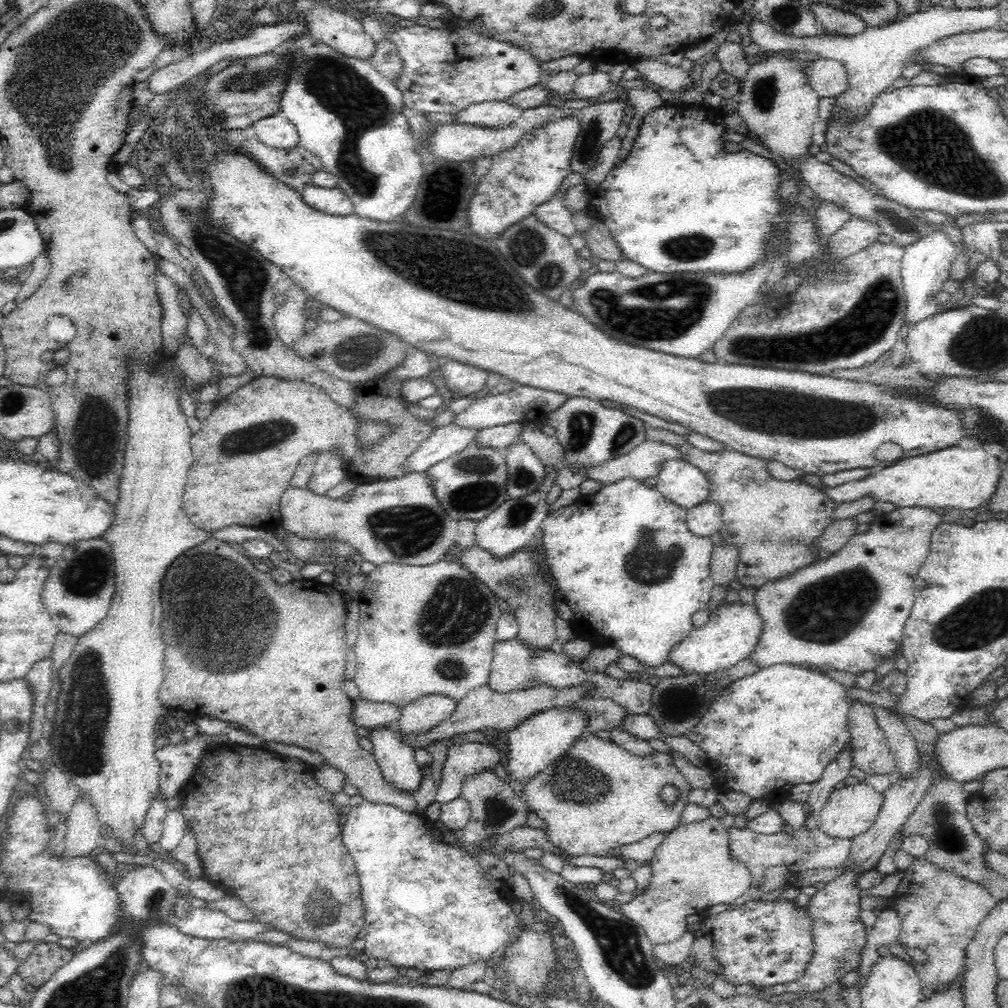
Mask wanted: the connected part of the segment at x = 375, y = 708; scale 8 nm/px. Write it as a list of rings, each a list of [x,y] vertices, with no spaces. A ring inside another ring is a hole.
[[[356,697],[349,717],[357,727],[370,729],[375,726],[394,726],[400,710],[396,704],[370,702]]]

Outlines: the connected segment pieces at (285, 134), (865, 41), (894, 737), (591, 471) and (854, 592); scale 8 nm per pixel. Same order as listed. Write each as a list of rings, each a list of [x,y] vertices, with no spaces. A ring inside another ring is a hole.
[[[282,112],[268,118],[260,119],[251,124],[256,138],[272,148],[280,150],[292,148],[299,142],[298,131],[294,123]]]
[[[932,4],[928,10],[918,10],[907,16],[900,17],[880,26],[870,26],[864,32],[853,36],[810,36],[796,37],[781,34],[770,25],[758,20],[751,21],[749,30],[752,43],[760,46],[763,53],[780,53],[791,51],[796,53],[812,53],[818,59],[832,59],[840,62],[847,71],[848,86],[834,104],[833,114],[848,111],[852,119],[868,112],[880,92],[901,77],[903,70],[916,60],[920,52],[930,48],[932,44],[966,32],[983,31],[991,29],[1000,22],[1000,9],[997,6],[990,8],[960,8],[955,6],[946,8],[939,4]]]
[[[871,704],[872,713],[878,726],[884,731],[889,742],[889,749],[894,757],[900,777],[910,776],[918,768],[919,750],[916,739],[898,717],[894,710],[877,704]]]
[[[644,439],[644,442],[640,443],[630,454],[586,468],[581,476],[598,480],[602,484],[612,484],[616,480],[622,480],[624,476],[644,481],[650,476],[657,476],[660,466],[670,458],[683,460],[678,448]]]
[[[928,506],[896,507],[892,512],[874,514],[874,520],[870,522],[868,530],[862,534],[855,533],[852,535],[851,540],[848,540],[848,543],[838,552],[830,555],[828,558],[820,559],[808,566],[804,566],[804,568],[796,568],[792,575],[768,582],[761,588],[756,589],[754,607],[756,607],[756,613],[760,615],[761,628],[754,651],[749,658],[751,662],[756,664],[758,669],[768,668],[776,664],[801,665],[808,663],[810,668],[819,671],[823,669],[844,670],[844,672],[850,672],[850,674],[860,675],[866,672],[866,670],[878,668],[886,660],[892,658],[892,655],[898,652],[901,647],[904,622],[908,618],[908,614],[915,601],[915,579],[920,567],[930,555],[932,534],[940,523],[941,515],[937,514],[932,508],[928,508]]]

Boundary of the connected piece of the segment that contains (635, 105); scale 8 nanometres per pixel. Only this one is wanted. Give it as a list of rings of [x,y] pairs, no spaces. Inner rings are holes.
[[[628,88],[624,90],[626,93],[628,105],[631,112],[631,120],[626,136],[621,140],[620,152],[618,152],[618,161],[615,164],[623,162],[629,157],[631,150],[634,147],[636,137],[639,135],[640,126],[644,116],[653,109],[658,109],[664,104],[663,96],[654,91],[652,88]]]

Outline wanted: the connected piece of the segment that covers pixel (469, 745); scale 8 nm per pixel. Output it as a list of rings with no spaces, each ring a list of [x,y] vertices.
[[[479,742],[454,743],[447,750],[438,783],[436,801],[441,805],[459,798],[463,782],[486,768],[497,769],[503,761],[496,747]]]

